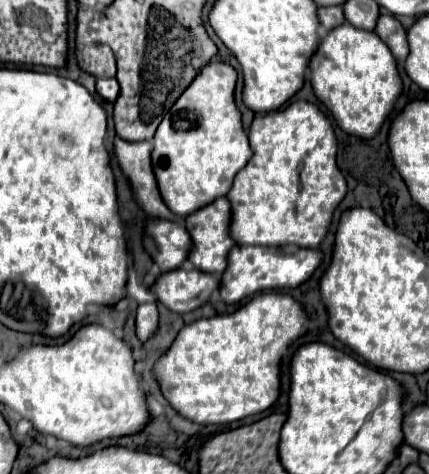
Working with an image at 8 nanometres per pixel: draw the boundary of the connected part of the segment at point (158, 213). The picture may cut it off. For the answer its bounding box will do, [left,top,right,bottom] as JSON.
[116,138,184,224]

